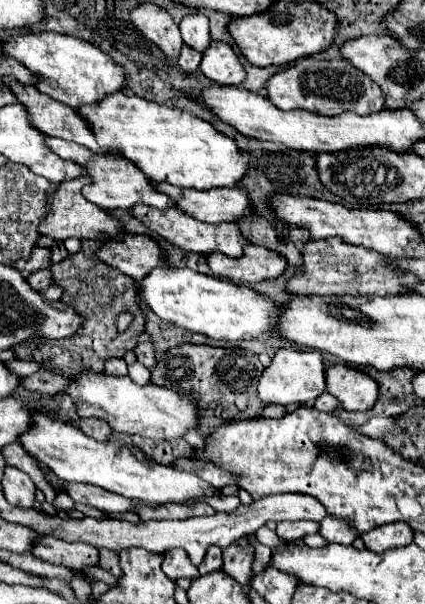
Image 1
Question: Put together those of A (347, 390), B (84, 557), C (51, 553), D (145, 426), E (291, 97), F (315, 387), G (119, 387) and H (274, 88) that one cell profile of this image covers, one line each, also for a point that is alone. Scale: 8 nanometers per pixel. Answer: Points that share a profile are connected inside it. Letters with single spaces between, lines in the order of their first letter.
A
B C
D G
E H
F

